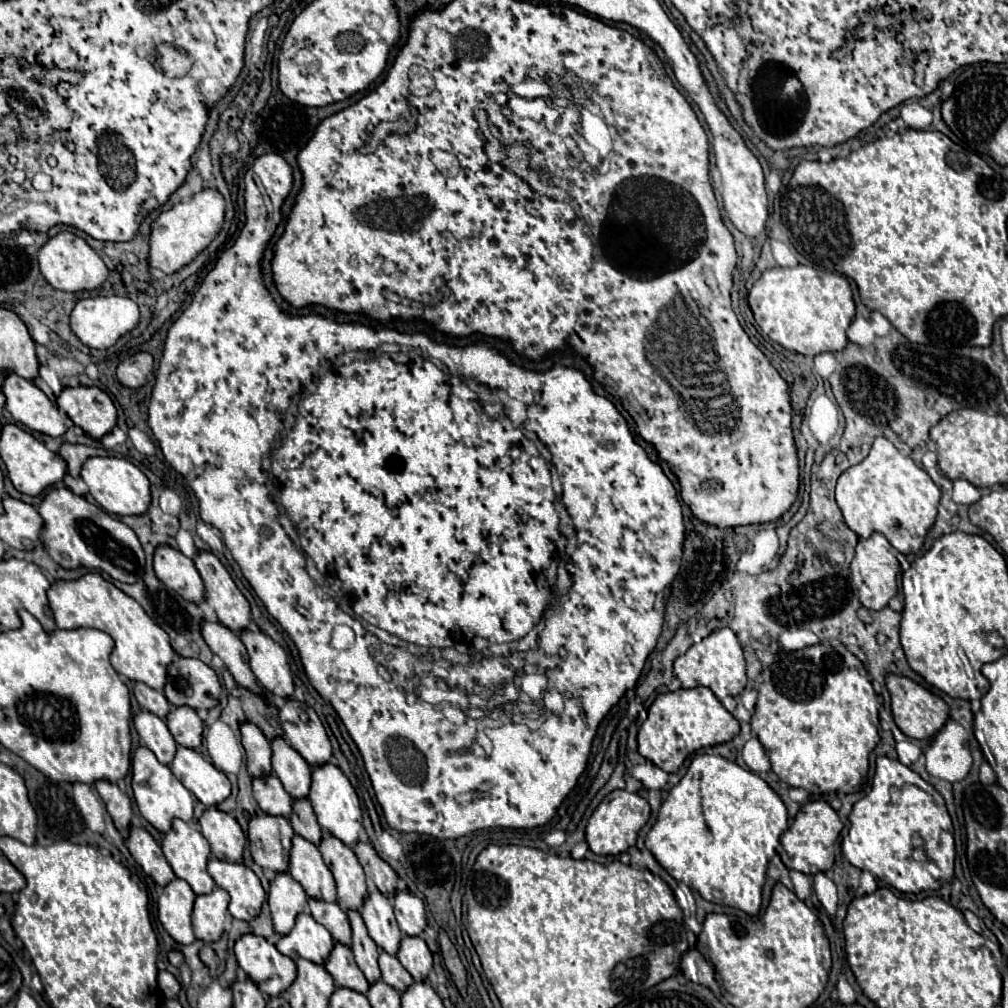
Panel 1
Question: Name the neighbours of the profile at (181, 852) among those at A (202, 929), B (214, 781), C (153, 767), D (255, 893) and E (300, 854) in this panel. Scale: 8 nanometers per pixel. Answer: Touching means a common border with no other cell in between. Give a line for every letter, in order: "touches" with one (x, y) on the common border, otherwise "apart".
A: touches (206, 893)
B: apart
C: touches (173, 820)
D: touches (208, 871)
E: apart

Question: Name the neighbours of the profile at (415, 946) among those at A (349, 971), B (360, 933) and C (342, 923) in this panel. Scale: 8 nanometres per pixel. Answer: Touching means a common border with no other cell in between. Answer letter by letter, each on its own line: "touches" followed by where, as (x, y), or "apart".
A: apart
B: apart
C: apart

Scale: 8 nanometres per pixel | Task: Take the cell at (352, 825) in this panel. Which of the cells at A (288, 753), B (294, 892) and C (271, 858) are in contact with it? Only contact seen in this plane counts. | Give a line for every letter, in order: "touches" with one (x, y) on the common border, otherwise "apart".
A: touches (310, 783)
B: apart
C: apart

